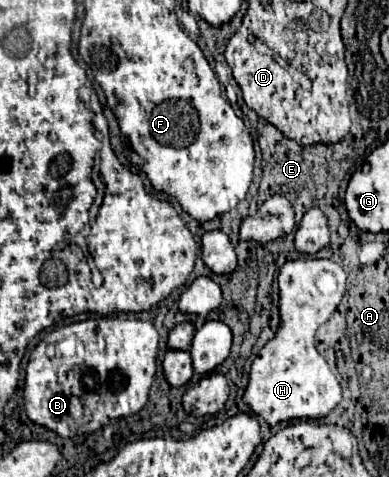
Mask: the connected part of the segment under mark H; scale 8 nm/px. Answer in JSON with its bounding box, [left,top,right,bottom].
[244,260,346,426]

